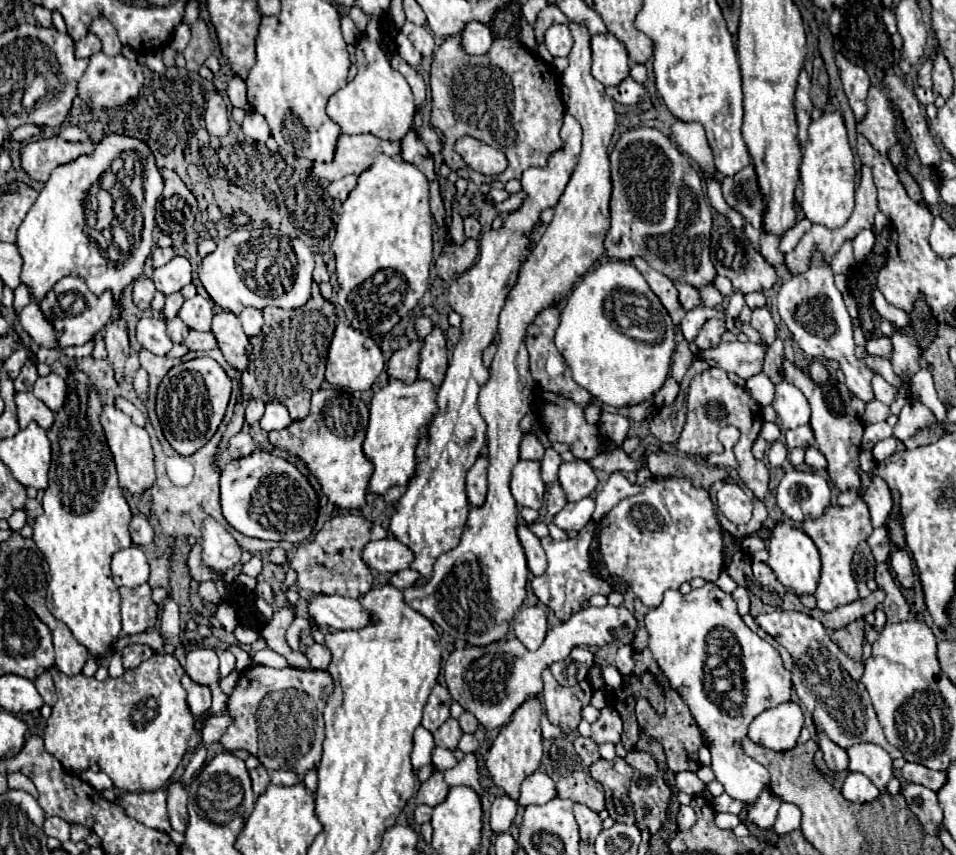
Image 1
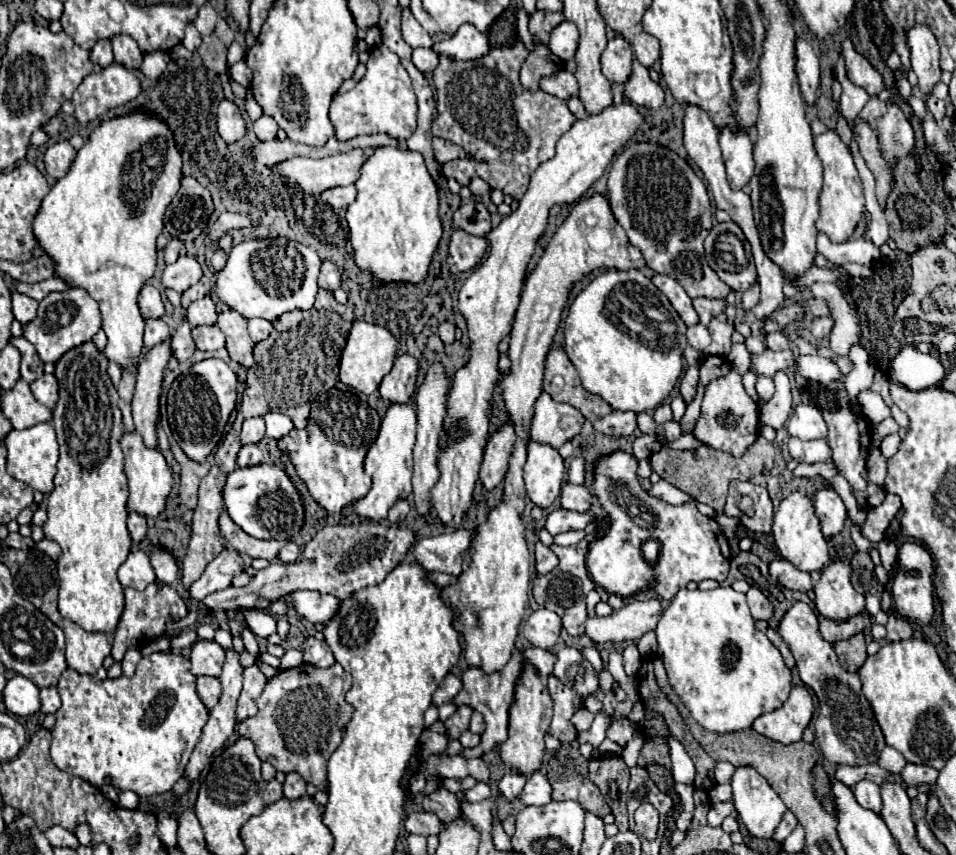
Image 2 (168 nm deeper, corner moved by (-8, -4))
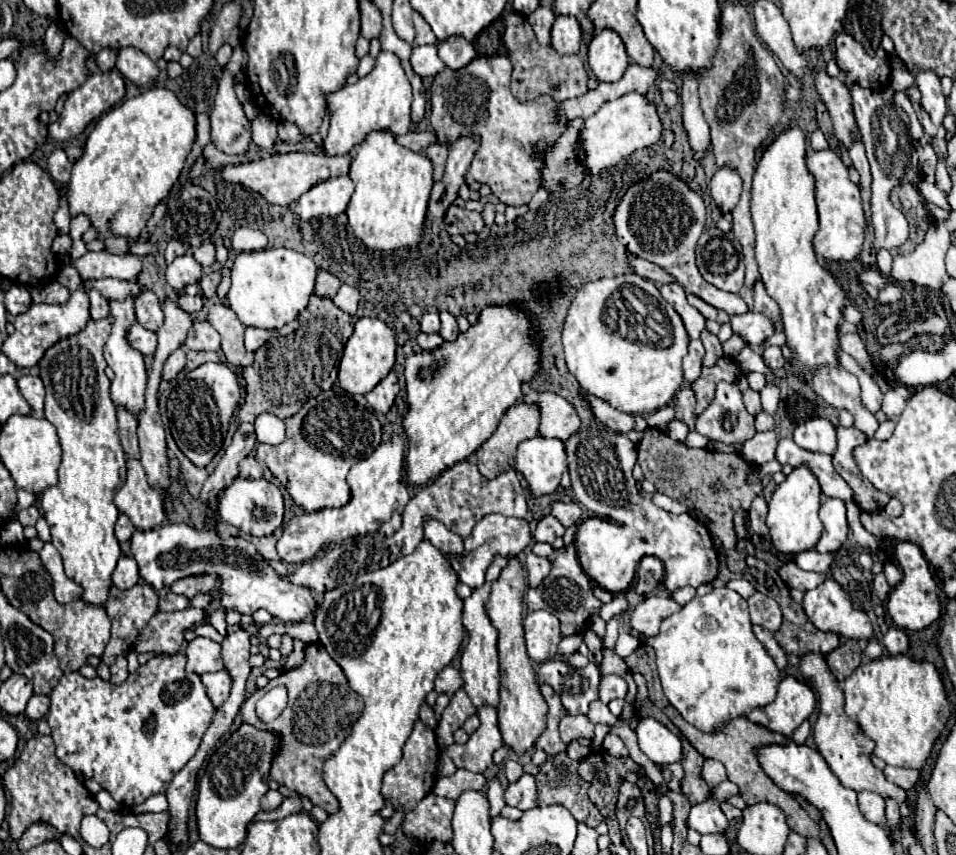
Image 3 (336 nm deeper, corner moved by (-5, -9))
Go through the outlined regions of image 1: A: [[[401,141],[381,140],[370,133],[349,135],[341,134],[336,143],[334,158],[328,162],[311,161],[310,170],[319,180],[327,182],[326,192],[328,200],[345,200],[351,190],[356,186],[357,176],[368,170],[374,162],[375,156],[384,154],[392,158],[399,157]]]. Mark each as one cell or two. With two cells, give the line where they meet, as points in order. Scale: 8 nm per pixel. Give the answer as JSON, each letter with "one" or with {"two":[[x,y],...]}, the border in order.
{"A":{"two":[[356,176],[349,174],[327,183]]}}

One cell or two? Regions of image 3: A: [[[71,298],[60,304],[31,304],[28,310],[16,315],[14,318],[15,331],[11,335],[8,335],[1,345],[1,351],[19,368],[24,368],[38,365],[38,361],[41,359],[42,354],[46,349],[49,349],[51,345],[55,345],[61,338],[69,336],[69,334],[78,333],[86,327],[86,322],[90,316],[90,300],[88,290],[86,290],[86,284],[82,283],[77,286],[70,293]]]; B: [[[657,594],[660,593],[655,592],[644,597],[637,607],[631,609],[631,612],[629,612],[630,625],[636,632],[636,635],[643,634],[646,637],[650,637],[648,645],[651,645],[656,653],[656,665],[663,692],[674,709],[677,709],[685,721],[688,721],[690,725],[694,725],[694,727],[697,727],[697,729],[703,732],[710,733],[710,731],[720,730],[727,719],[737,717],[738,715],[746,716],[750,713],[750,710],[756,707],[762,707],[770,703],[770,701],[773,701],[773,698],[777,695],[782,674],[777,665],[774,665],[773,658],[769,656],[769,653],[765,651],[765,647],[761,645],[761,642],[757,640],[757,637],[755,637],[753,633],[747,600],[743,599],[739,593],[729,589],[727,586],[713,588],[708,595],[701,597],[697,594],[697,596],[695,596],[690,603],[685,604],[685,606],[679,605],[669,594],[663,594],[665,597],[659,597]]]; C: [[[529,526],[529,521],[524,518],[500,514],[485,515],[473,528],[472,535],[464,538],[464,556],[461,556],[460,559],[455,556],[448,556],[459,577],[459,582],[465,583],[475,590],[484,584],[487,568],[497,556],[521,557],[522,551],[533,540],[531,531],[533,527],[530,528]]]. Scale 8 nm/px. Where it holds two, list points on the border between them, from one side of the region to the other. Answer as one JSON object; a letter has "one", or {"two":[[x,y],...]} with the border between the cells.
{"A":"one","B":{"two":[[682,606],[660,624],[656,635],[650,637]]},"C":"one"}

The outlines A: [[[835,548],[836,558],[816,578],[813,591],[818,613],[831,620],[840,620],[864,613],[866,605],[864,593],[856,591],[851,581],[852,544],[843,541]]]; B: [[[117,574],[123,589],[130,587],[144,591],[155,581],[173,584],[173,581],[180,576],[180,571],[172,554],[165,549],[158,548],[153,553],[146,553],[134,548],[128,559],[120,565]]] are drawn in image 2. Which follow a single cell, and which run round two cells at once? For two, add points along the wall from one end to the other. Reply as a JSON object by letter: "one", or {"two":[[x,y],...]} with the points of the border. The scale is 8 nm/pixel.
{"A":"one","B":{"two":[[149,553],[148,557],[157,580]]}}

